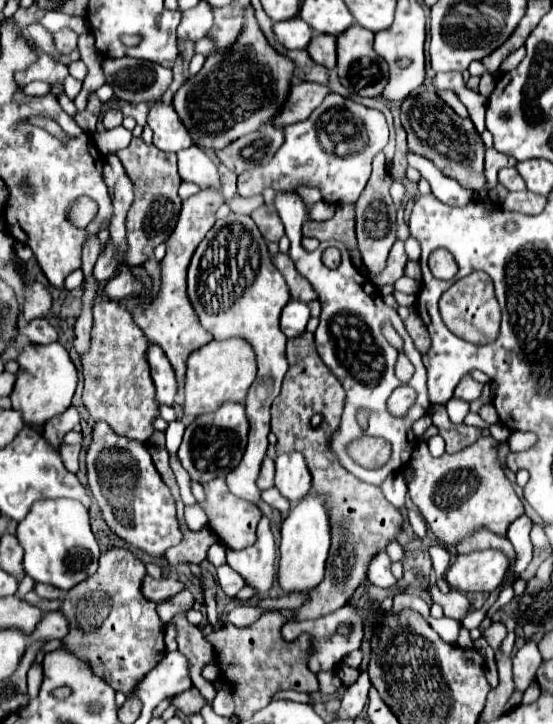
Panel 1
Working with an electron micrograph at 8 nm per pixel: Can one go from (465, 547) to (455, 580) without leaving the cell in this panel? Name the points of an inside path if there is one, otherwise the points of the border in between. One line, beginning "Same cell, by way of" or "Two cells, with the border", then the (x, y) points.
Two cells, with the border (455, 554), (470, 554), (471, 552), (483, 551), (486, 549), (497, 549), (502, 551), (504, 555), (507, 555), (509, 563)

